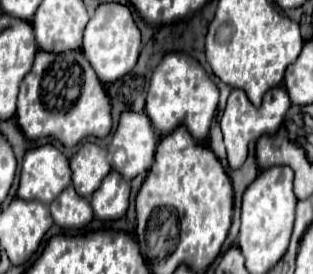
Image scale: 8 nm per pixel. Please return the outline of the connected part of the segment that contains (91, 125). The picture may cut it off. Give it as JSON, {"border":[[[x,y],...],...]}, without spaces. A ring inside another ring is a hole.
{"border":[[[40,50],[32,70],[22,80],[16,122],[28,140],[52,136],[66,148],[72,148],[88,136],[108,136],[112,128],[110,110],[112,106],[104,86],[80,50],[64,54]]]}

